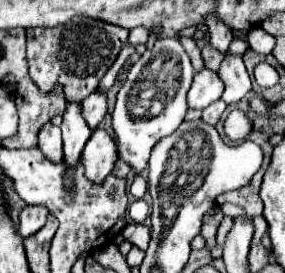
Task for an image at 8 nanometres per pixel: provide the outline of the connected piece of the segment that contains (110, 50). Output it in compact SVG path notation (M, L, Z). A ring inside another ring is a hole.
M74 17L72 21L52 29L26 29L30 77L42 91L50 91L56 83L60 83L64 87L66 99L82 101L98 87L126 39L126 29L88 17Z

